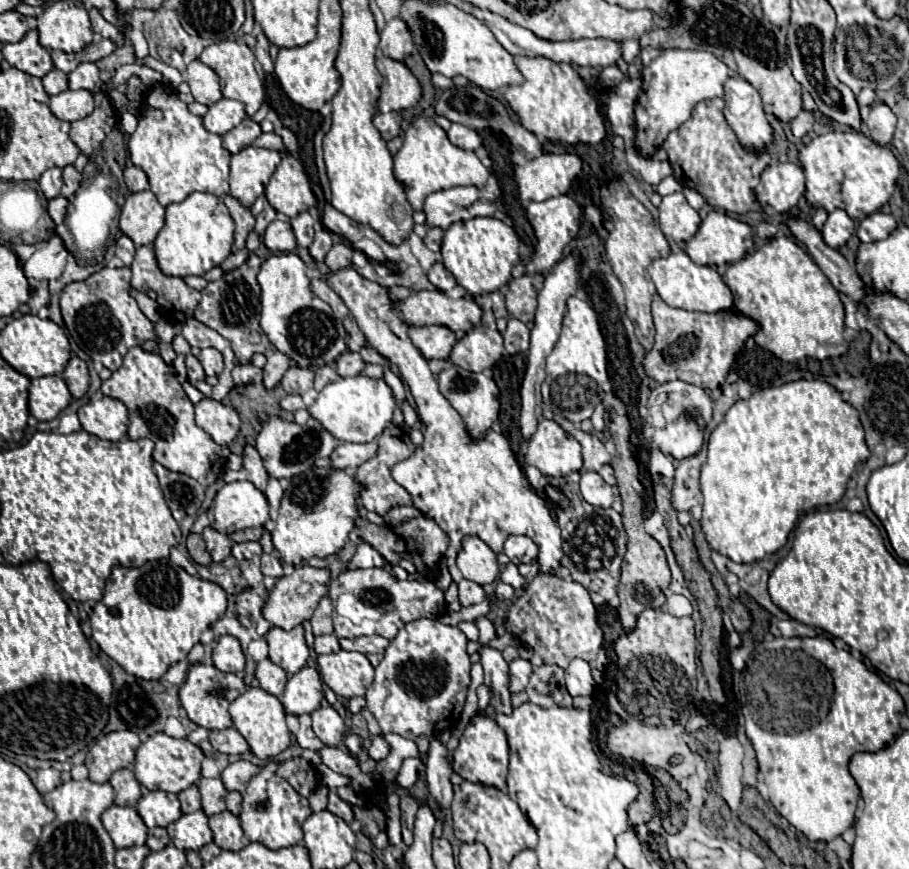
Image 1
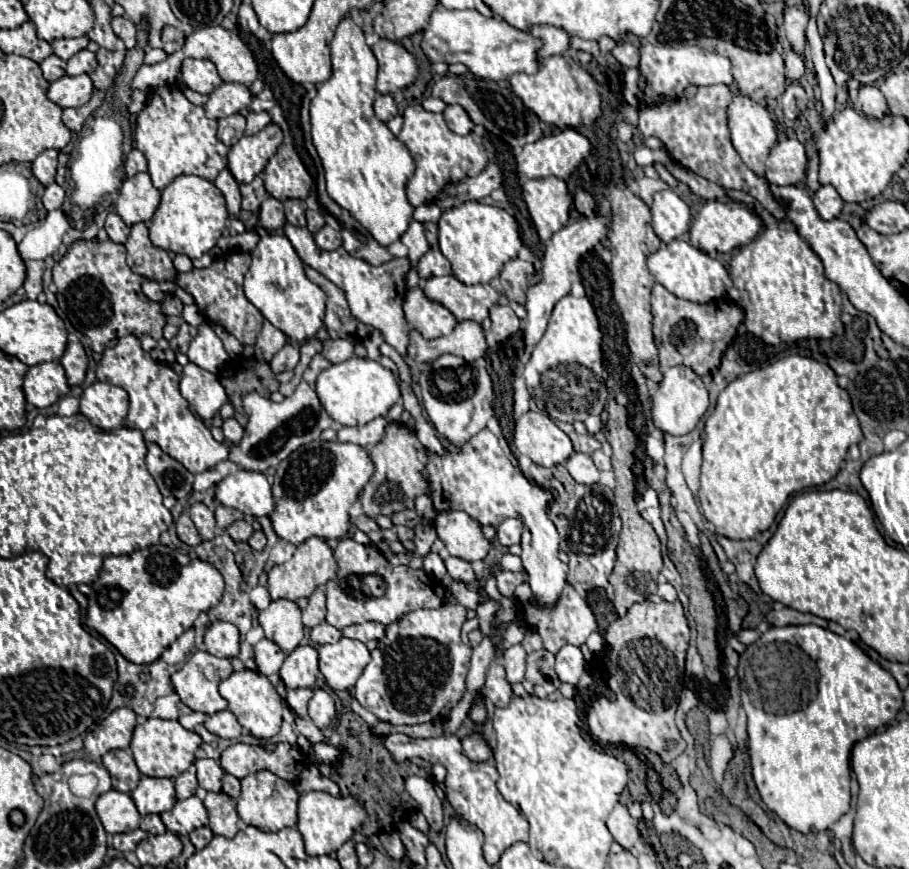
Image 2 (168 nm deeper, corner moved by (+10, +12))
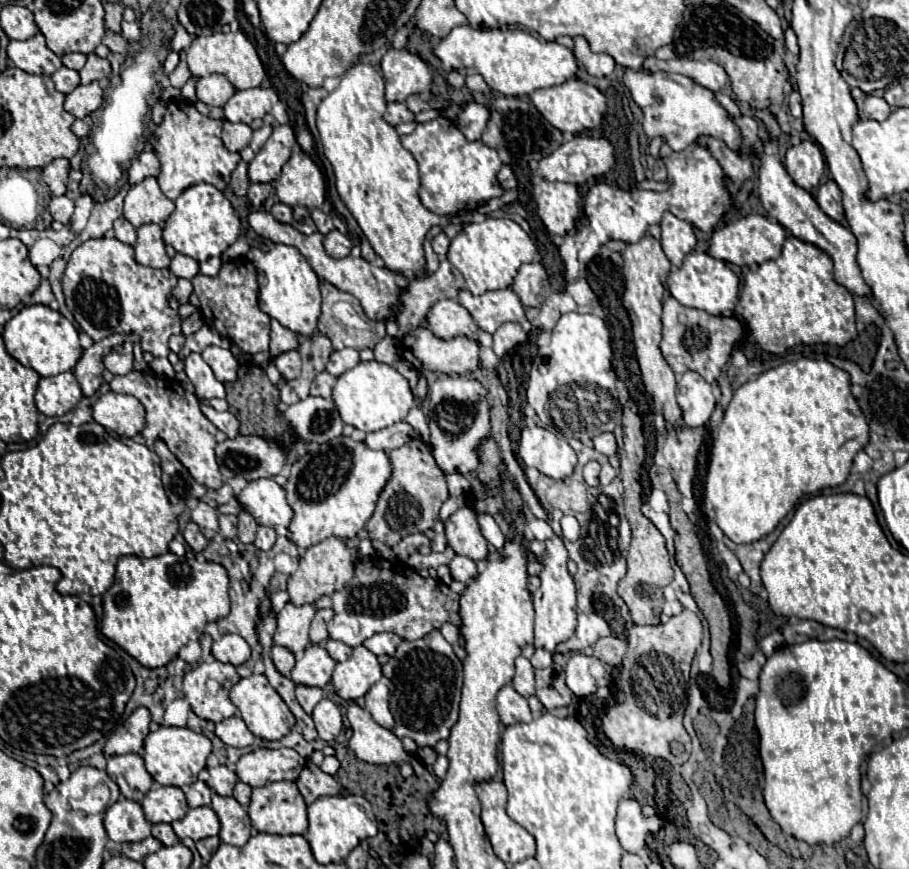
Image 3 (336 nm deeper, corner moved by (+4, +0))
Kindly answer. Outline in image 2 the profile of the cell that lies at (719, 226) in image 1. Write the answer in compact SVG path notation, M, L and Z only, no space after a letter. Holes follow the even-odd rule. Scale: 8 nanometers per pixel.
M708 200L690 226L690 242L696 248L704 250L706 254L716 256L720 252L732 252L734 248L752 242L758 236L760 228L762 228L762 220L752 210L748 210L748 206L740 202L724 204L718 200Z

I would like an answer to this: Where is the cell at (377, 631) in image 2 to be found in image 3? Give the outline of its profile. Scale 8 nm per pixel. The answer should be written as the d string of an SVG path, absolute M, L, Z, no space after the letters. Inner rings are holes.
M380 632L380 634L374 634L372 638L368 638L364 642L364 646L368 650L372 650L376 656L380 656L380 654L388 654L390 656L400 642L402 642L402 638L398 638L396 634L392 634L392 632Z

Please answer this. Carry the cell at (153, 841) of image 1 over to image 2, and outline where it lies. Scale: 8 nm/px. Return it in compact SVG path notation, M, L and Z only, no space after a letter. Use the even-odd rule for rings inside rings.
M148 814L148 816L144 816L140 828L144 832L148 832L148 834L164 834L166 832L166 826L160 820L160 814Z

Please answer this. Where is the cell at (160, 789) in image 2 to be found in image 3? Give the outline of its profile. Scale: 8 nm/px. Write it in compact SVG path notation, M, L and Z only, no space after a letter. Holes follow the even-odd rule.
M158 786L152 788L144 800L142 800L142 810L148 822L158 824L158 822L174 822L182 820L186 812L190 810L184 798L184 792L176 786Z

